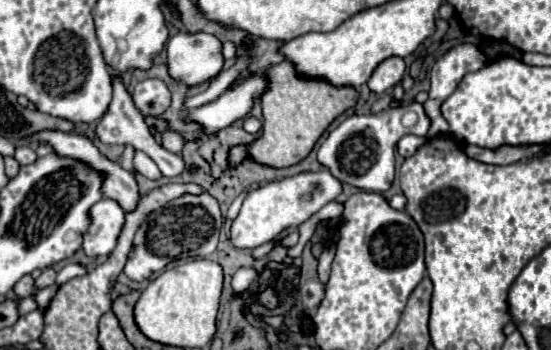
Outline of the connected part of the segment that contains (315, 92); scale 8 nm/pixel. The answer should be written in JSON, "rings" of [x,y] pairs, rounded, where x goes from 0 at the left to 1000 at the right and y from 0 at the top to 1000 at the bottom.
{"rings":[[[515,171],[501,189],[490,189],[483,200],[483,217],[490,223],[486,263],[472,280],[475,297],[475,389],[450,411],[450,417],[428,417],[417,429],[417,469],[432,469],[443,446],[457,446],[465,463],[497,474],[497,480],[519,480],[530,469],[541,469],[552,457],[584,377],[632,309],[639,309],[653,269],[639,246],[603,246],[592,229],[577,223],[552,223],[537,206],[534,183],[526,171]]]}

